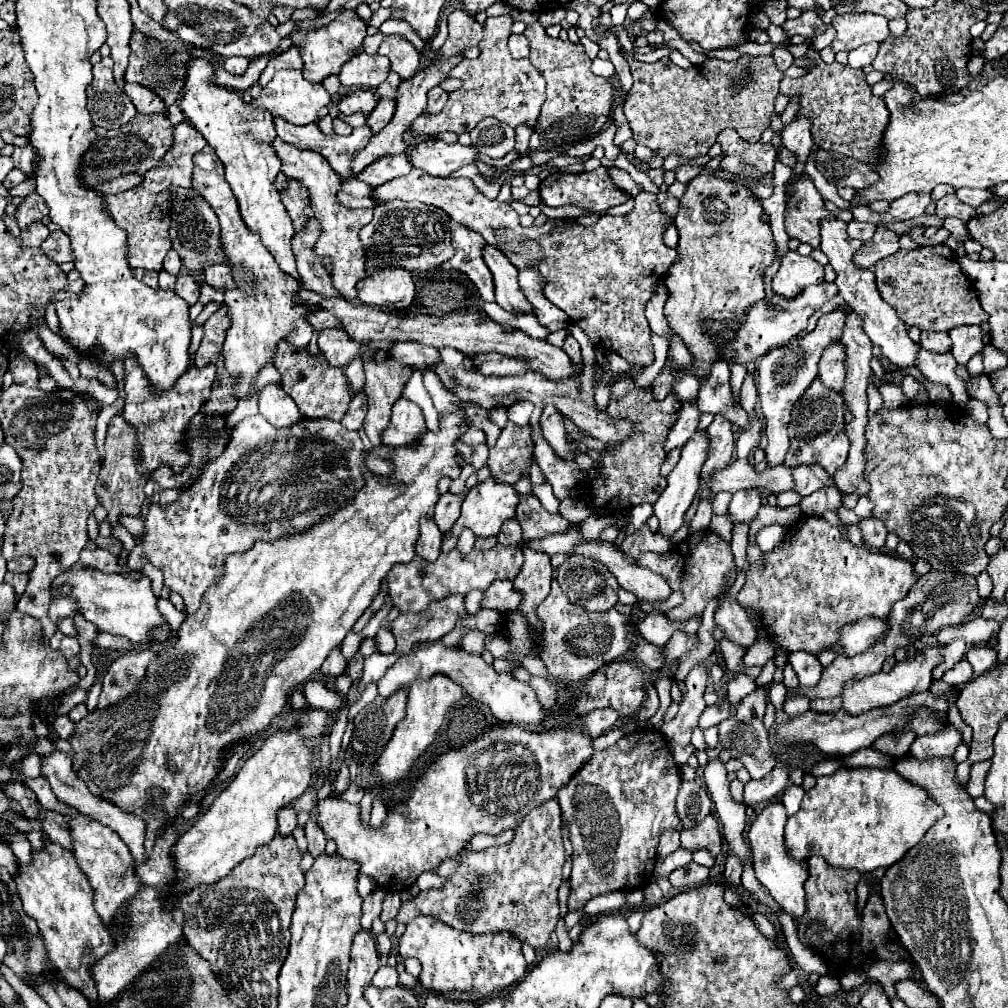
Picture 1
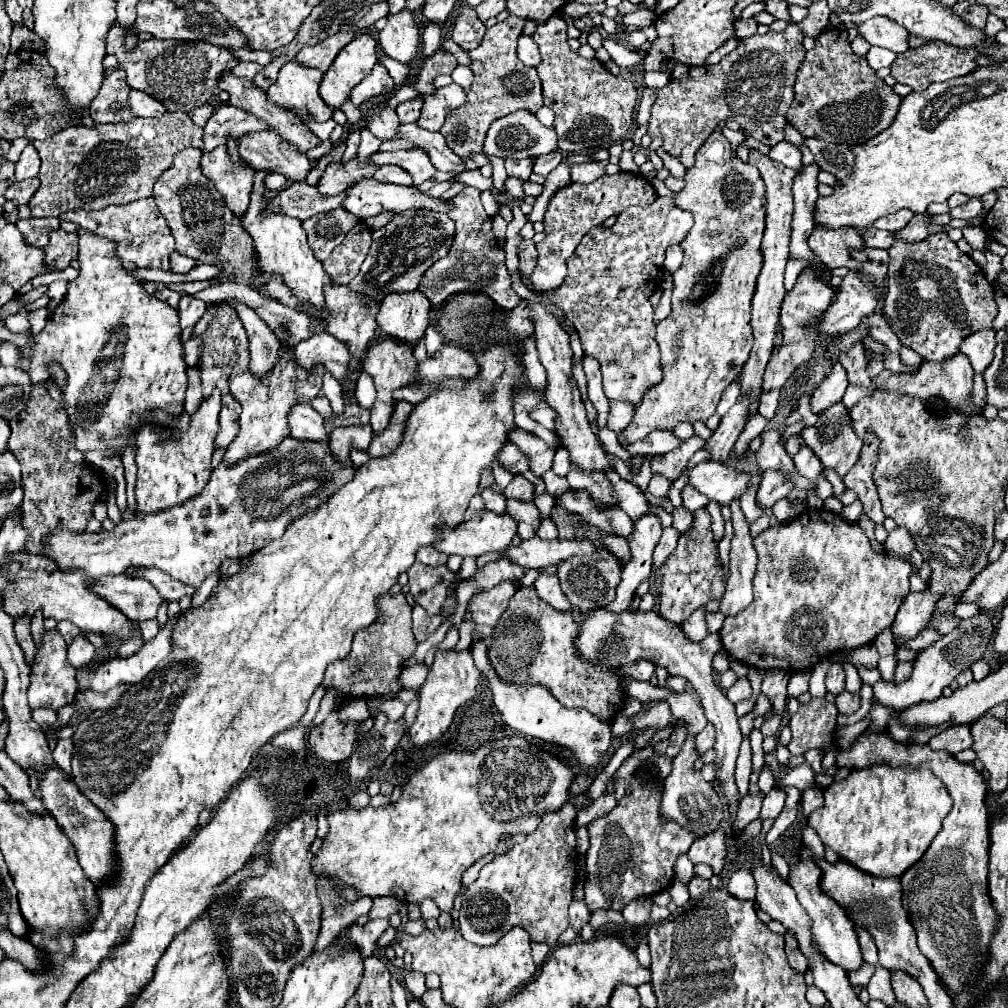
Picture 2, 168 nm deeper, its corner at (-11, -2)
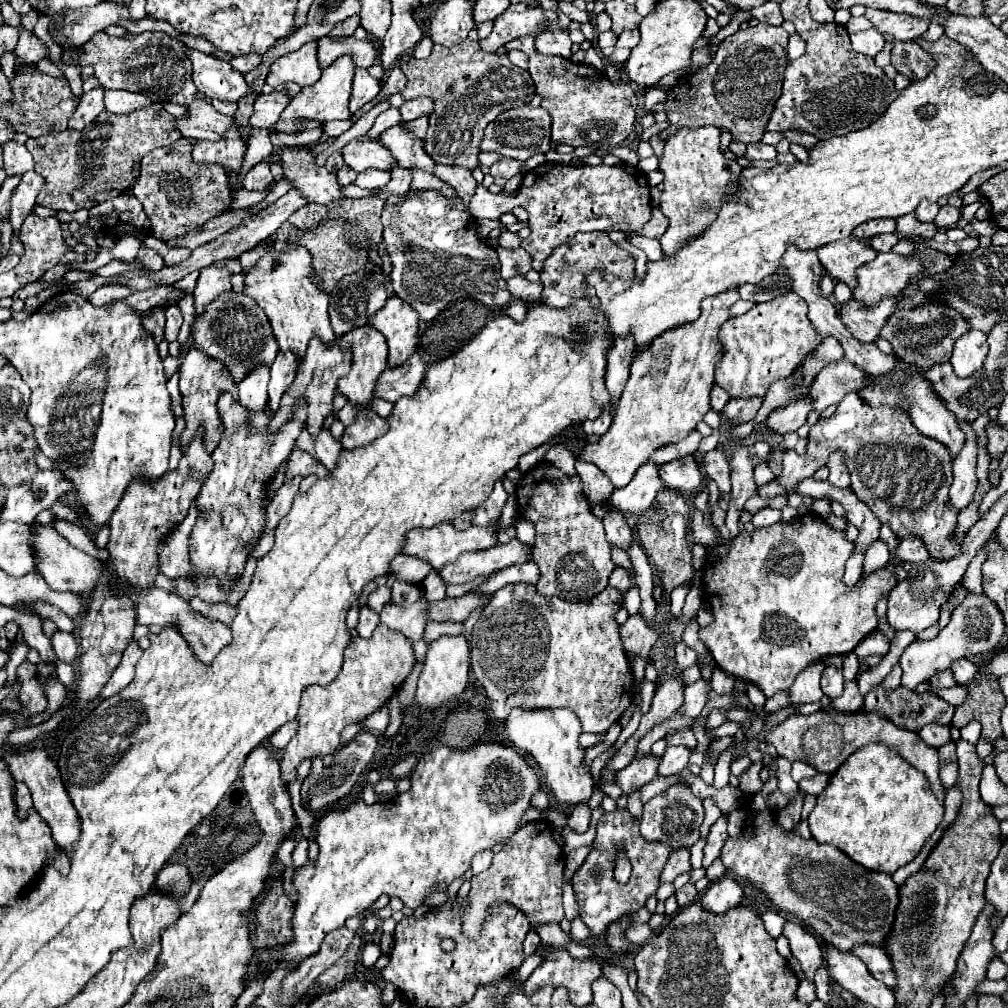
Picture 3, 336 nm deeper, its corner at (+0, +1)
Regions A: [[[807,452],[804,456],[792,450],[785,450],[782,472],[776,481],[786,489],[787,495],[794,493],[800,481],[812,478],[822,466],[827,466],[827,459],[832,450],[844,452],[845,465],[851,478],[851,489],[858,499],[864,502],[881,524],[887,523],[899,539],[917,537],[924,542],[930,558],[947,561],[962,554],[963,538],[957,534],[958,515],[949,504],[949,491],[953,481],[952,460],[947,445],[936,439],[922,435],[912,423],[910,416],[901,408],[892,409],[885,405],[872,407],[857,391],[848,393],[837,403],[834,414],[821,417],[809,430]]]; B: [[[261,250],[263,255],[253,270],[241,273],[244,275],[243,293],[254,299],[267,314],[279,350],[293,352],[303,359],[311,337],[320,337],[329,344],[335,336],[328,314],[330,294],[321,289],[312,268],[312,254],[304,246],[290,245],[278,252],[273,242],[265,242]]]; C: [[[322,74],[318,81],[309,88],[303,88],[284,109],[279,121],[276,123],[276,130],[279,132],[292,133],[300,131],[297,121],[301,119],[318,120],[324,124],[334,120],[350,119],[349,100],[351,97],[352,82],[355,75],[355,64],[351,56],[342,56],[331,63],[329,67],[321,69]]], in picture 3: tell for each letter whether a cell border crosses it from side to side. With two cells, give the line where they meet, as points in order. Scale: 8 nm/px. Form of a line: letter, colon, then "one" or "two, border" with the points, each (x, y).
A: one
B: one
C: one

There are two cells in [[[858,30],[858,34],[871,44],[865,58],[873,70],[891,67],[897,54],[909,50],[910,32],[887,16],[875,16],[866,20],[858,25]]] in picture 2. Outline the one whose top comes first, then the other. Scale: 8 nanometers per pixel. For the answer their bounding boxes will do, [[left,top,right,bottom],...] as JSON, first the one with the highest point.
[[858,16,910,54],[865,45,897,71]]

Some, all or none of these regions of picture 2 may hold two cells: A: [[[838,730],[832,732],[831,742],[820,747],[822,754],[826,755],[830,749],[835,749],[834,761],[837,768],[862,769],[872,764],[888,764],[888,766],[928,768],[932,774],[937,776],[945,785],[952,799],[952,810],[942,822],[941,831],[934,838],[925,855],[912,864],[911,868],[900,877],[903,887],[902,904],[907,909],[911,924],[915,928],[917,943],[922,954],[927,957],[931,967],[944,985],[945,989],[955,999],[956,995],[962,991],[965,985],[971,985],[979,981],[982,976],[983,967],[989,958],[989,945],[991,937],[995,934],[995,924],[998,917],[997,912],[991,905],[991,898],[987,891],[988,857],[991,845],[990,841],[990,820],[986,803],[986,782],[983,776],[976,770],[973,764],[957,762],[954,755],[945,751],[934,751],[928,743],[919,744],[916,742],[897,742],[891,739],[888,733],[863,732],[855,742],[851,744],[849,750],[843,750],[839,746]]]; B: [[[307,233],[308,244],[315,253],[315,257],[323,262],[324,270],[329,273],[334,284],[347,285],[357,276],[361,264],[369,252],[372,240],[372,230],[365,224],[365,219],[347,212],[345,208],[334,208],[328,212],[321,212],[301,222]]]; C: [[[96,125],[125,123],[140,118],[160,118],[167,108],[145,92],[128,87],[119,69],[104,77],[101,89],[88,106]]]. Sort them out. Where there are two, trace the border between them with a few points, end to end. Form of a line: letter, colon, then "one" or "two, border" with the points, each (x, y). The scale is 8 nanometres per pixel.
A: one
B: two, border (358, 218), (343, 237), (342, 242), (323, 262)
C: two, border (131, 90), (127, 93), (127, 106), (135, 117)

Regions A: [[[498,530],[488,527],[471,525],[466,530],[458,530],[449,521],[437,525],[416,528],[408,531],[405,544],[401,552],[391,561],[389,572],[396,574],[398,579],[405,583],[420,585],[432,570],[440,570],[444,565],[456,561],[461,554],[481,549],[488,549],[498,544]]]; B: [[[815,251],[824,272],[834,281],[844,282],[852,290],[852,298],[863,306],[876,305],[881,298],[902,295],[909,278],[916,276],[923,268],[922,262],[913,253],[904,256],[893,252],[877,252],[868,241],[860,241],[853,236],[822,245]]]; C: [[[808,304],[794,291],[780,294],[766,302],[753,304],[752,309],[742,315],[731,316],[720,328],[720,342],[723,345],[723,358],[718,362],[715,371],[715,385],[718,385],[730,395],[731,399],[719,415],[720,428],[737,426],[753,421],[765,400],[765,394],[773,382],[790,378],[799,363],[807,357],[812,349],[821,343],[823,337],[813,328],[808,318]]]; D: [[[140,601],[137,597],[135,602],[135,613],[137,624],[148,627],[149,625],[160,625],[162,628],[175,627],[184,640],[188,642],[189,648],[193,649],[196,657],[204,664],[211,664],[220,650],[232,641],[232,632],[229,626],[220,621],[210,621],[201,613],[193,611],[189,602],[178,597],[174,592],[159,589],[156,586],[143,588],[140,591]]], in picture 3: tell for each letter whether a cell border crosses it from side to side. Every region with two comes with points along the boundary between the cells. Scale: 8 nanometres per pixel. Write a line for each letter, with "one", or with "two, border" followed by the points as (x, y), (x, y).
A: two, border (401, 552), (417, 555), (425, 559), (433, 569)
B: two, border (877, 252), (871, 260), (862, 264), (854, 272), (855, 285), (852, 290)
C: two, border (764, 396), (755, 394), (731, 399)
D: one

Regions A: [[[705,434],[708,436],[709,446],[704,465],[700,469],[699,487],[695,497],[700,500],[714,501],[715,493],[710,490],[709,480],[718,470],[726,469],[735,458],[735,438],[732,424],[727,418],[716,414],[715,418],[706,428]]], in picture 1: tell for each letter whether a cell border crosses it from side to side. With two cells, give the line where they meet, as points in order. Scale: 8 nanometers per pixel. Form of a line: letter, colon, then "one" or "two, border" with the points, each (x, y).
A: one

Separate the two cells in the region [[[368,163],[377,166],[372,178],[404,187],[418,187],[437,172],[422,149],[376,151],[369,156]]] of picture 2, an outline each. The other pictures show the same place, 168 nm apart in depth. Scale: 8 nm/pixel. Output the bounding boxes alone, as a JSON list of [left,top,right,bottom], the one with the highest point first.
[[368,149,437,187],[373,165,414,187]]

